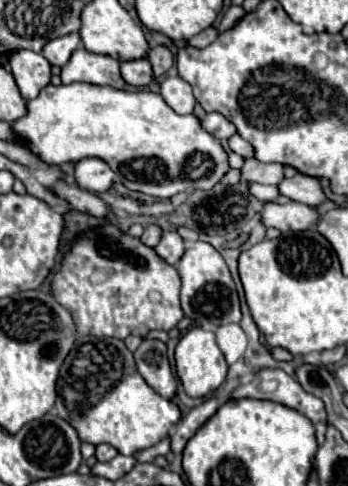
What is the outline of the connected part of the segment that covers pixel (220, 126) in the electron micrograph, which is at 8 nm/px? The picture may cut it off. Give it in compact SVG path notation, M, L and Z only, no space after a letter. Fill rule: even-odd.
M217 112L205 114L205 118L201 118L201 126L221 142L225 142L229 136L237 132L235 126L223 114L217 114Z

